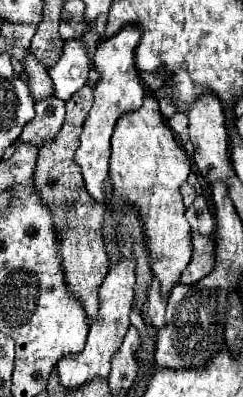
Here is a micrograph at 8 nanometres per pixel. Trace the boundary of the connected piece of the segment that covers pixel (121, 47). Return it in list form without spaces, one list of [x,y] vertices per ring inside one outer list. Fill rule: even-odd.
[[[126,25],[114,37],[104,39],[92,57],[94,67],[98,67],[100,79],[94,87],[94,105],[84,121],[84,131],[80,135],[80,147],[76,149],[74,159],[78,161],[78,167],[82,169],[88,193],[96,201],[104,201],[104,179],[108,177],[110,137],[112,137],[114,125],[122,113],[138,109],[144,99],[144,85],[140,81],[140,73],[134,63],[134,49],[138,41],[140,41],[140,27]]]

